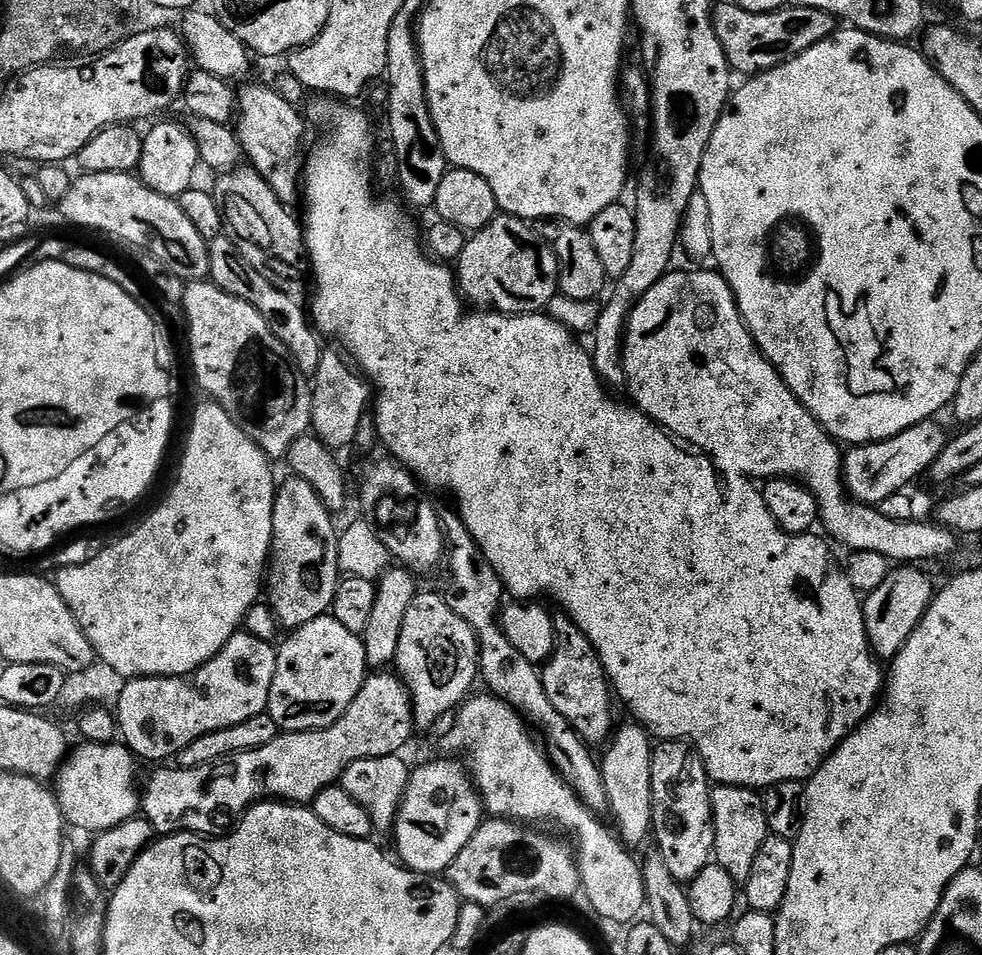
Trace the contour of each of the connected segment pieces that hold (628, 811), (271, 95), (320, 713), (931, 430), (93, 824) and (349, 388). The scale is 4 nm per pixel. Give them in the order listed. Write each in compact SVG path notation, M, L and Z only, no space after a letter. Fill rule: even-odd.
M637 724L620 727L613 733L608 750L601 757L609 813L614 816L619 839L628 846L642 843L652 829L652 740Z
M248 84L238 92L238 119L235 121L234 131L247 163L272 187L277 198L285 206L292 206L295 200L297 203L302 192L306 148L304 152L304 120L296 113L295 106L290 101L283 100L274 89L267 88L264 84Z
M330 614L314 618L301 628L293 628L285 636L288 637L276 654L268 715L274 718L277 729L286 732L309 732L338 722L362 690L370 672L363 639L346 630Z
M935 419L923 420L910 430L902 430L894 438L879 440L873 444L858 444L849 447L843 453L844 458L844 486L849 496L860 504L878 506L890 498L890 494L903 492L915 482L919 476L927 473L929 466L942 454L950 436L944 433L944 428Z
M80 742L65 755L63 763L60 765L58 771L54 776L54 795L56 798L56 805L60 808L60 814L64 817L65 825L71 826L72 824L76 828L81 828L84 832L92 832L91 834L99 834L106 830L118 826L122 822L131 820L133 816L140 812L140 797L142 795L141 789L138 787L138 780L136 784L136 764L138 765L137 757L133 756L132 751L129 748L124 747L123 743L113 742L111 744L90 744L87 742Z
M326 350L318 370L310 378L312 397L312 426L315 439L333 450L348 448L360 432L360 423L364 420L364 411L370 408L370 384L354 367L353 361L343 351Z

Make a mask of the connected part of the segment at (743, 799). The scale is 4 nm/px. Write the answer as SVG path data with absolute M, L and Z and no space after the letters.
M721 783L712 788L712 825L714 826L715 863L736 879L737 885L744 885L750 878L750 870L754 870L754 857L762 850L762 842L770 835L766 814L764 813L764 797L759 791L741 788L739 784Z

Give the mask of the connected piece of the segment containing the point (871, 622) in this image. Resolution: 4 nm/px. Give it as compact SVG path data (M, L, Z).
M900 566L889 571L888 580L878 590L867 593L863 597L864 621L866 622L866 634L868 645L871 646L876 659L881 662L891 662L906 646L906 638L914 634L918 622L926 614L934 595L932 580L916 566Z

